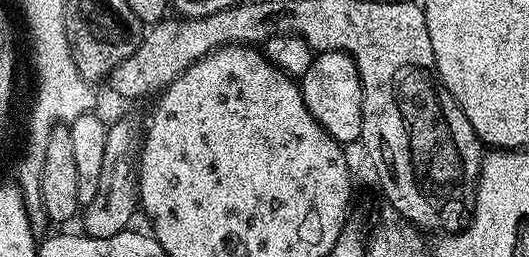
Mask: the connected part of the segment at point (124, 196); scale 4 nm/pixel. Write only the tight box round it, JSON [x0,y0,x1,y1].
[83,118,138,238]

